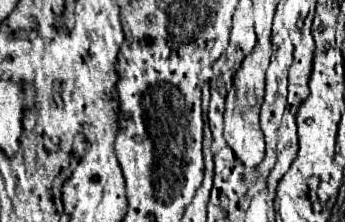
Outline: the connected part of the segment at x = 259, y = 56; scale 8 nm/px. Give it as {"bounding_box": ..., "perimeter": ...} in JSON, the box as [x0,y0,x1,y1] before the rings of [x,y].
{"bounding_box":[223,16,273,168],"perimeter":[[[263,16],[263,20],[257,20],[257,46],[253,48],[253,52],[243,60],[241,68],[235,74],[235,82],[233,82],[233,90],[227,94],[225,100],[225,128],[223,128],[223,138],[229,144],[229,148],[233,150],[235,158],[239,162],[243,162],[245,166],[253,168],[259,166],[263,156],[265,156],[265,140],[263,140],[263,132],[259,130],[259,106],[263,102],[263,74],[265,68],[269,66],[269,58],[271,58],[271,50],[273,50],[273,42],[271,42],[271,16]]]}

